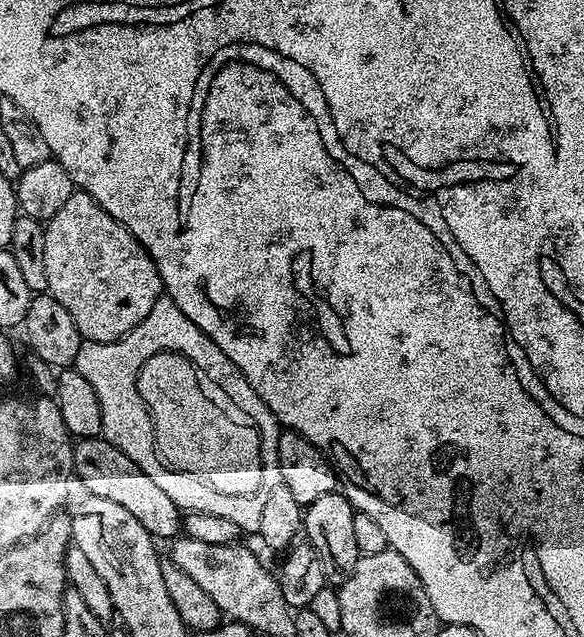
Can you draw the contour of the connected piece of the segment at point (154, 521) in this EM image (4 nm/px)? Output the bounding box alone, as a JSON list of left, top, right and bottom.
[72,436,182,540]

